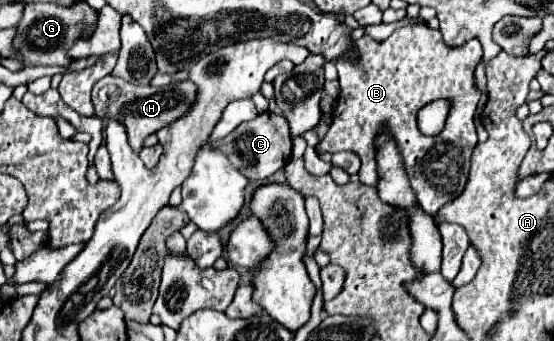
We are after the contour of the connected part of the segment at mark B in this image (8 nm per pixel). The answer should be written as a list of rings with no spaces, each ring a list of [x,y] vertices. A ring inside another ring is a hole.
[[[412,24],[396,28],[384,42],[362,36],[356,40],[356,50],[356,62],[348,62],[344,58],[336,60],[342,90],[338,102],[334,104],[330,130],[324,142],[316,146],[316,151],[318,154],[334,154],[340,150],[356,152],[362,160],[360,182],[376,186],[378,174],[374,160],[374,138],[382,126],[390,128],[402,152],[406,172],[420,206],[428,214],[436,216],[440,207],[464,190],[472,150],[478,144],[474,112],[480,100],[480,92],[474,86],[474,70],[482,60],[482,46],[478,40],[470,40],[456,48],[446,46],[440,30],[434,30],[428,24]],[[438,98],[450,100],[452,110],[444,130],[438,136],[424,136],[418,130],[416,114],[422,106]],[[434,146],[436,158],[428,158]]]

